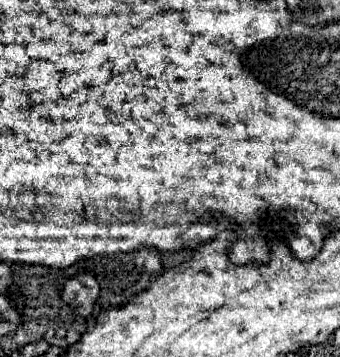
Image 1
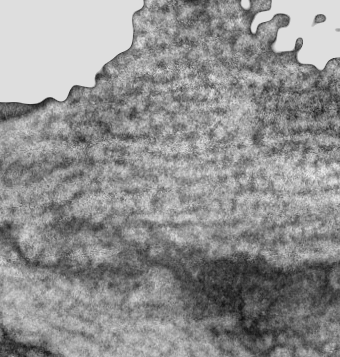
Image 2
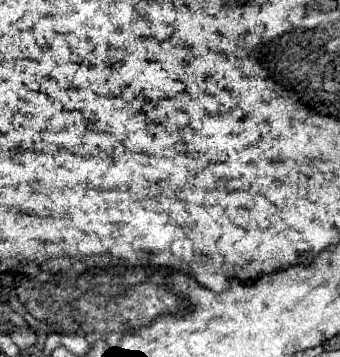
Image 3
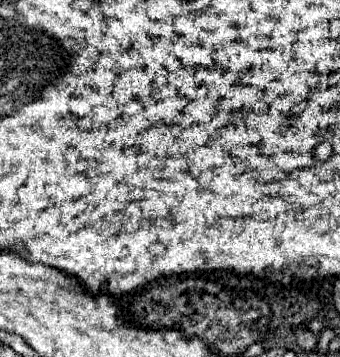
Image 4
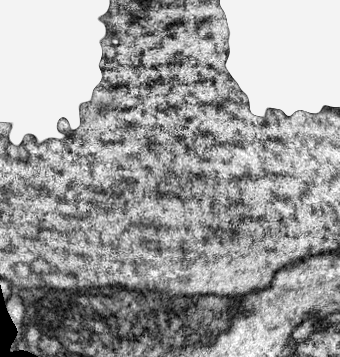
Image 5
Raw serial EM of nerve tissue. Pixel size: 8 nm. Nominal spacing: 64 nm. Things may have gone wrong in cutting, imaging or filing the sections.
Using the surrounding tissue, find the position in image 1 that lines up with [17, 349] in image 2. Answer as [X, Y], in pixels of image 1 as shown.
[322, 349]

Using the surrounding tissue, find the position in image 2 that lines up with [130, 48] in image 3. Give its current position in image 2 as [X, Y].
[209, 48]

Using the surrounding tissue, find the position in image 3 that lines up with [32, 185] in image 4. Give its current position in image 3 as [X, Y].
[307, 185]

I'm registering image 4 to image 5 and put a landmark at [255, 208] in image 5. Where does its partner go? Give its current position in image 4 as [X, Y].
[91, 207]

